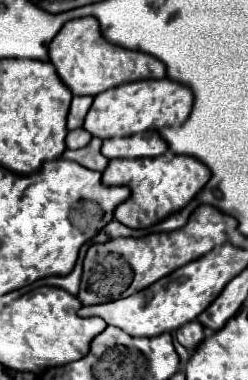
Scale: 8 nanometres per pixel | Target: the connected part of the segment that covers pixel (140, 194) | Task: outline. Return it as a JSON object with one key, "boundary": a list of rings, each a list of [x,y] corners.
{"boundary":[[[167,151],[159,157],[143,159],[111,159],[103,171],[105,185],[127,185],[131,197],[115,209],[115,219],[127,227],[143,229],[159,223],[167,215],[183,209],[209,181],[211,171],[199,159]]]}

